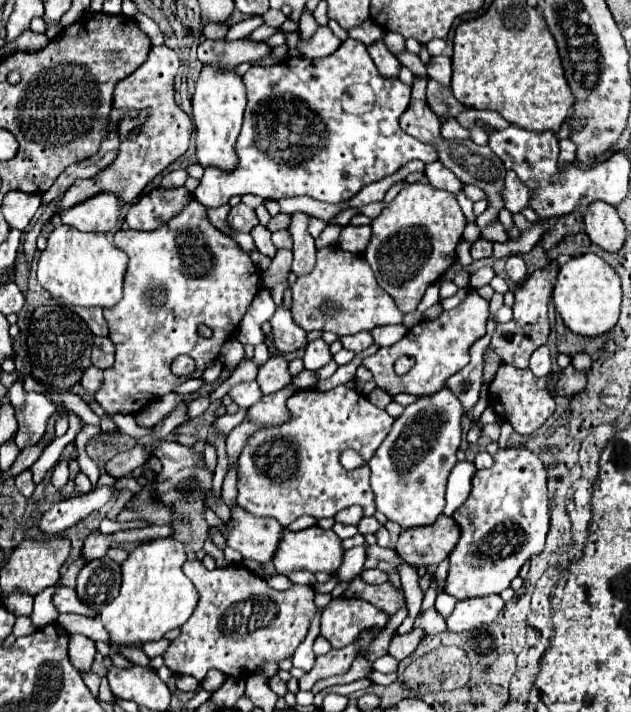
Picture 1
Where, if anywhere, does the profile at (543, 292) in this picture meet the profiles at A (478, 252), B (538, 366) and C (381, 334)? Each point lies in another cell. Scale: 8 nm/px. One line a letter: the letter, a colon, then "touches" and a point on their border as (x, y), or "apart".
A: apart
B: touches (532, 354)
C: apart

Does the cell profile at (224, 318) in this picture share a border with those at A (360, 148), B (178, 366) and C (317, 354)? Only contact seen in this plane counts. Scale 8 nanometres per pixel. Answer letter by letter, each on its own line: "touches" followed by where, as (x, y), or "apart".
A: touches (200, 202)
B: touches (176, 358)
C: apart

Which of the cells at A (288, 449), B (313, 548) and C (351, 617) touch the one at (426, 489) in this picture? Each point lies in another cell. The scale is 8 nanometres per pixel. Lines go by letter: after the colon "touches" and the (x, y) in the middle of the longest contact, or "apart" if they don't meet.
A: touches (370, 468)
B: apart
C: apart

